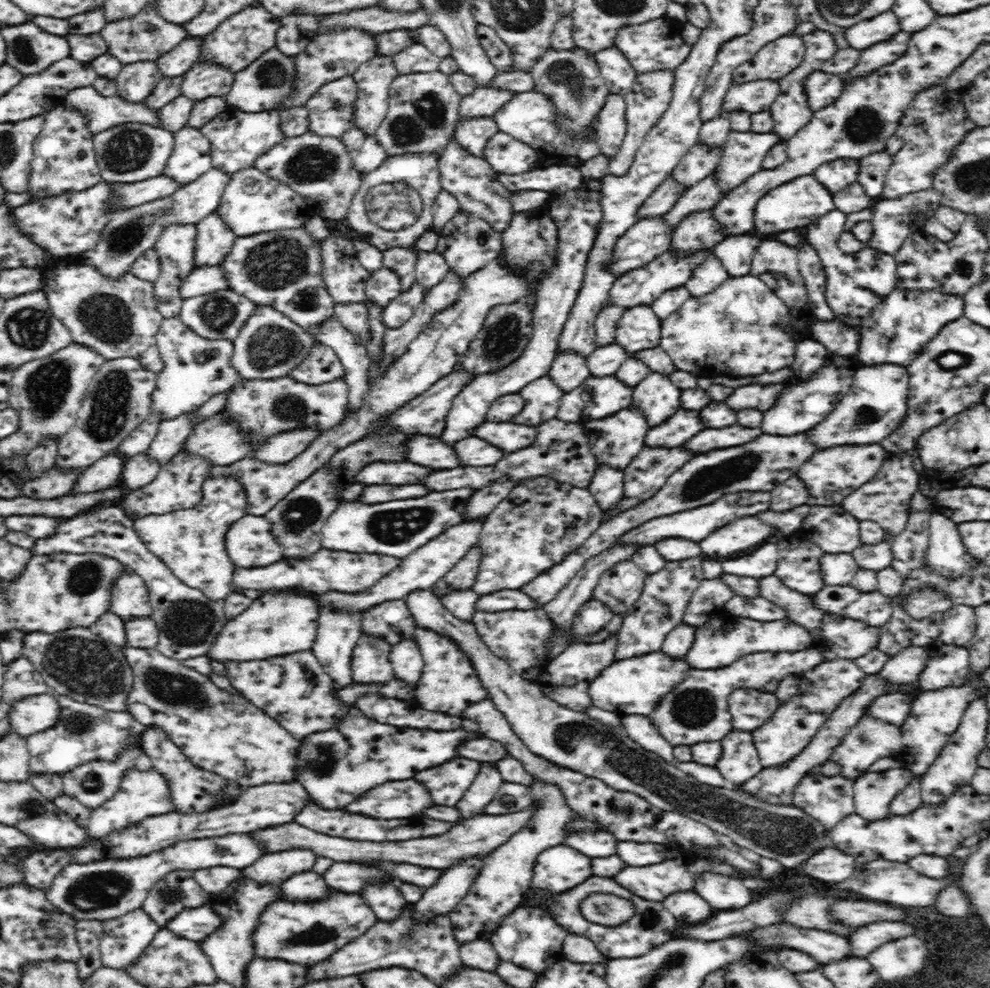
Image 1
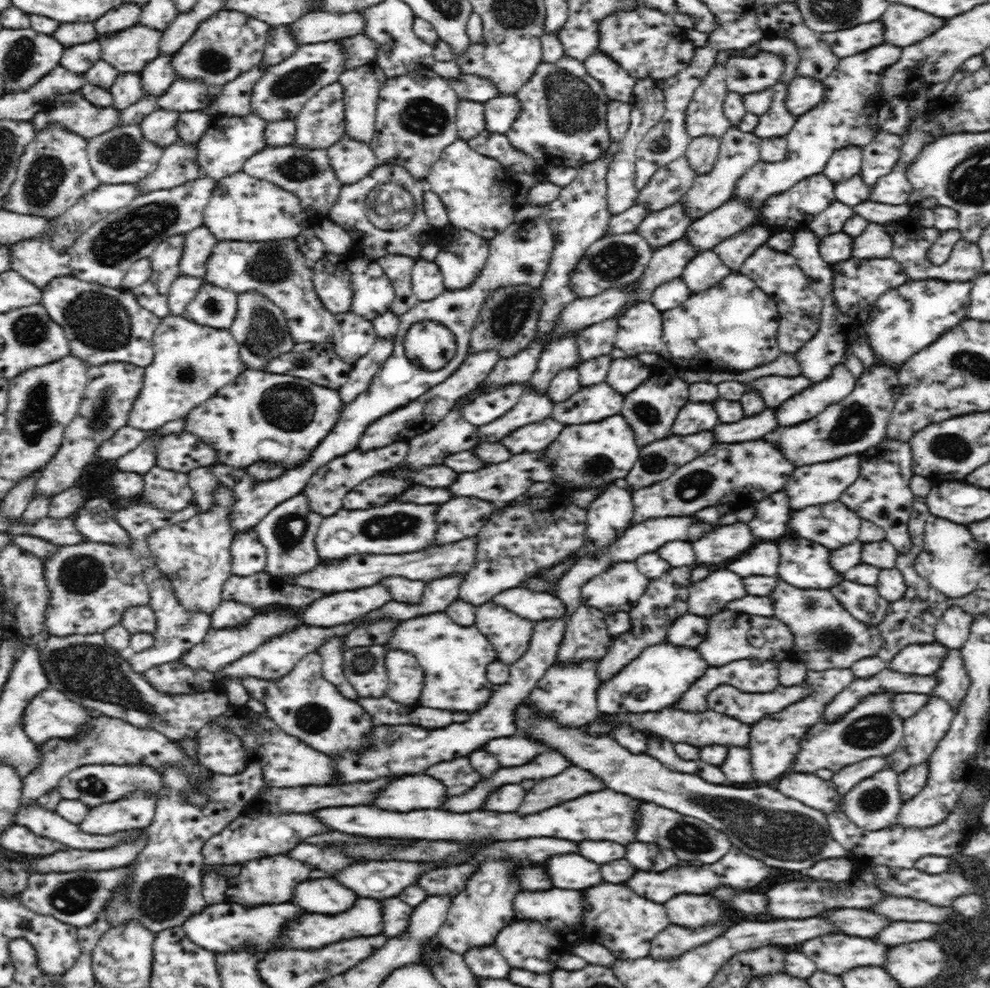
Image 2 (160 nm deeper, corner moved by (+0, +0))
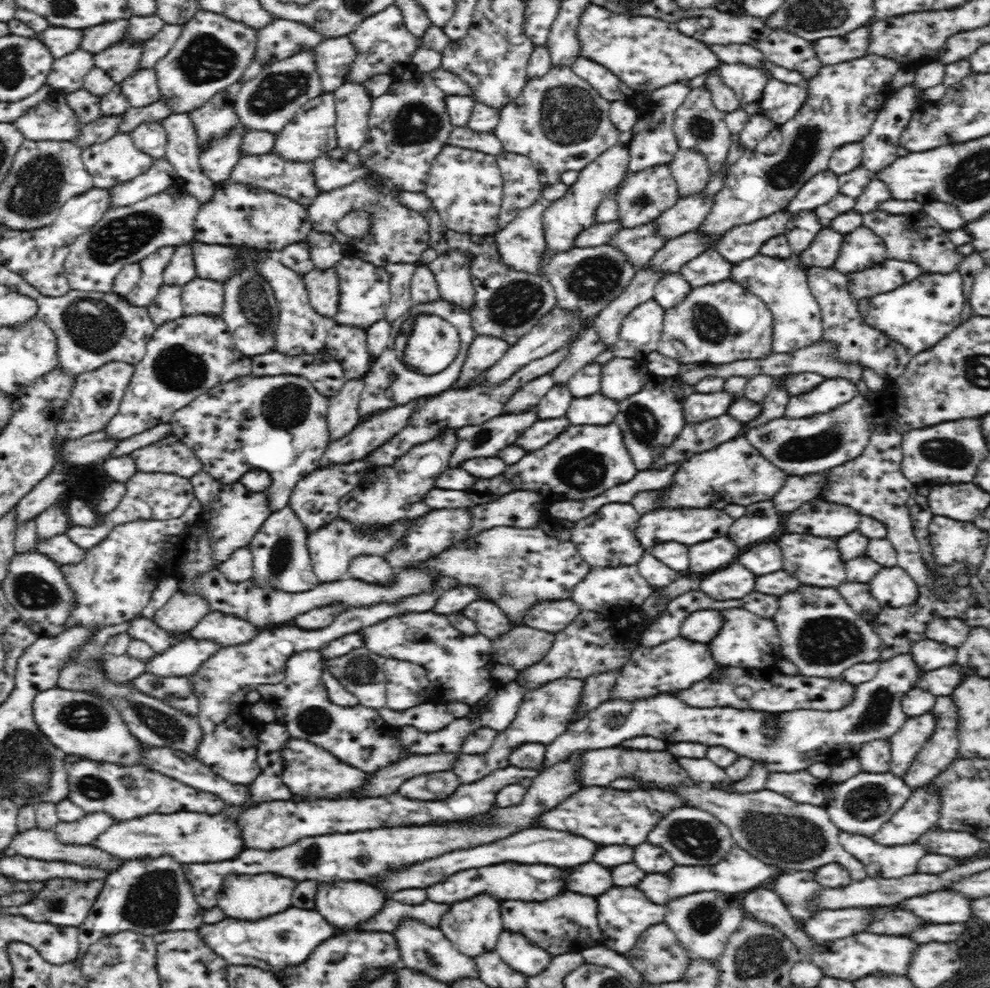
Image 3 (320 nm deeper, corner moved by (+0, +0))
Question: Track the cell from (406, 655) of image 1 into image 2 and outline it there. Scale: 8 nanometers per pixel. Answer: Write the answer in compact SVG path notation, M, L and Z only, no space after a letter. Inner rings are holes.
M389 649L385 667L390 680L388 696L398 704L416 704L424 686L424 672L416 657L401 649Z

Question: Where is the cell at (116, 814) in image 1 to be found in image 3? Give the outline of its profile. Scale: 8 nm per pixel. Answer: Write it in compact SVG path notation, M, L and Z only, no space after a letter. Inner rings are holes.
M92 812L86 813L77 822L60 821L53 832L64 844L88 845L114 824L116 824L116 818L111 813Z

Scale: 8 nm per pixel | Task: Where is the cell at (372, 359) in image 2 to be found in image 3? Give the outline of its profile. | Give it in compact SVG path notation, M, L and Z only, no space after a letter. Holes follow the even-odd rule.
M363 378L345 380L342 390L329 397L328 429L331 441L346 436L360 423L358 404L364 385Z

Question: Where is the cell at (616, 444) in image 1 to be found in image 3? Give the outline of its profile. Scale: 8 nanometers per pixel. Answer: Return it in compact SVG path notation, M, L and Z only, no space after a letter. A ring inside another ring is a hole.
M612 422L606 425L571 425L565 428L560 436L551 440L546 446L527 452L516 464L506 468L505 476L511 480L516 491L531 489L532 492L541 493L543 502L547 506L560 500L586 500L592 496L600 496L606 492L606 489L632 480L638 471L631 459L631 453L624 444L620 427Z

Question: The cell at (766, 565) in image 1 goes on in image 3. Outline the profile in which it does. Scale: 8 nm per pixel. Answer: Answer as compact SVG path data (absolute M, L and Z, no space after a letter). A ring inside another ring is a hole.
M756 544L738 556L738 560L758 576L782 570L782 554L778 544Z

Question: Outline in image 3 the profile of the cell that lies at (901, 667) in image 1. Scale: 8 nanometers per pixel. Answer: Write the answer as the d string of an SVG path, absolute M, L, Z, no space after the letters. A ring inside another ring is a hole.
M925 638L912 645L910 655L918 669L928 672L954 664L957 648Z

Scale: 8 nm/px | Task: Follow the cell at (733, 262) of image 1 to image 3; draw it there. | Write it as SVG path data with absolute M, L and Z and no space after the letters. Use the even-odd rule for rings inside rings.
M785 209L750 224L730 228L718 242L716 250L732 264L752 258L759 253L764 242L786 232L791 214Z

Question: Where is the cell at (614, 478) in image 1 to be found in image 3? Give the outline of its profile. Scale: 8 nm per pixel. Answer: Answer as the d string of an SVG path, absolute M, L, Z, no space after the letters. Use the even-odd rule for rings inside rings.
M610 502L586 518L577 520L570 540L584 561L593 568L638 565L646 552L636 539L635 530L641 514L630 503Z

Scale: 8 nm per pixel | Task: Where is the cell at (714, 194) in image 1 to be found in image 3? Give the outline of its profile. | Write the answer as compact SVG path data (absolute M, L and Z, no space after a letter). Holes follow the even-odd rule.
M655 221L636 226L622 228L607 244L623 249L630 256L630 261L637 267L645 265L657 253L657 250L668 240L655 232Z

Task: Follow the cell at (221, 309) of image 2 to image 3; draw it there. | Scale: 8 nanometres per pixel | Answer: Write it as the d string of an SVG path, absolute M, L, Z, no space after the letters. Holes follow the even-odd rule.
M197 277L183 286L182 307L185 316L222 316L224 286L214 280Z

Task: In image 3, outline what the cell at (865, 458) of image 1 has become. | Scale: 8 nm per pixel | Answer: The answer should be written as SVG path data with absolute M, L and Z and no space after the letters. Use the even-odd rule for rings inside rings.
M814 472L804 476L789 476L785 482L782 490L772 498L778 514L792 512L802 502L818 498L820 490L827 483L827 476L825 472Z

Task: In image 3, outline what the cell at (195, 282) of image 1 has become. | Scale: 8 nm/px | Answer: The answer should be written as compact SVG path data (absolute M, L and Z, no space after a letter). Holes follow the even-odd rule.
M176 285L160 287L158 296L147 307L148 315L155 322L156 327L185 316L182 307L182 292L184 288Z

